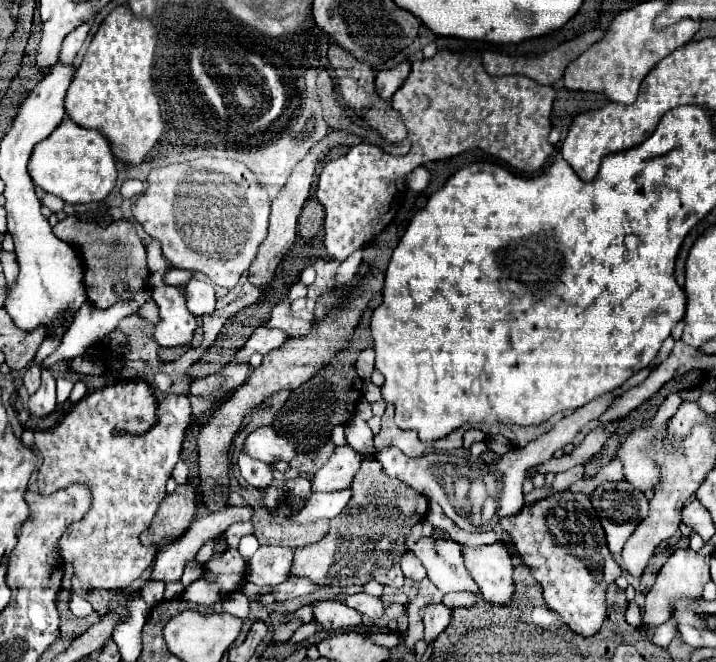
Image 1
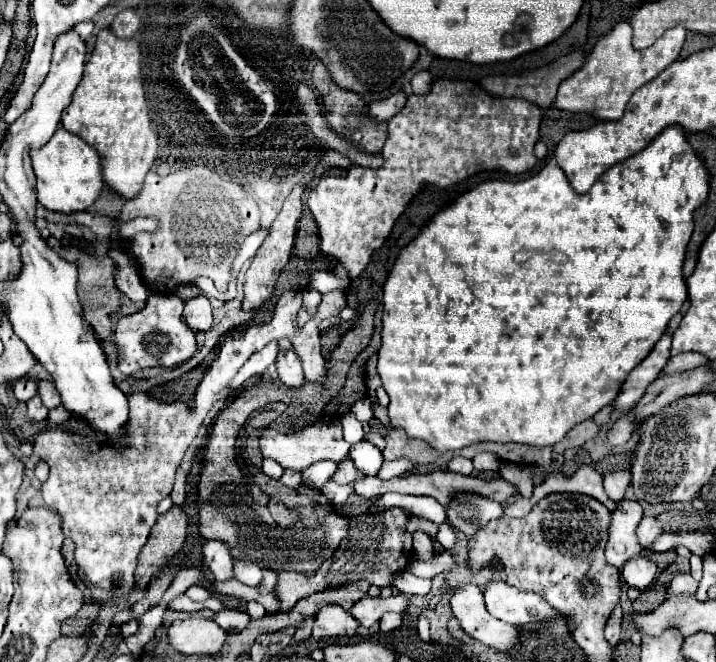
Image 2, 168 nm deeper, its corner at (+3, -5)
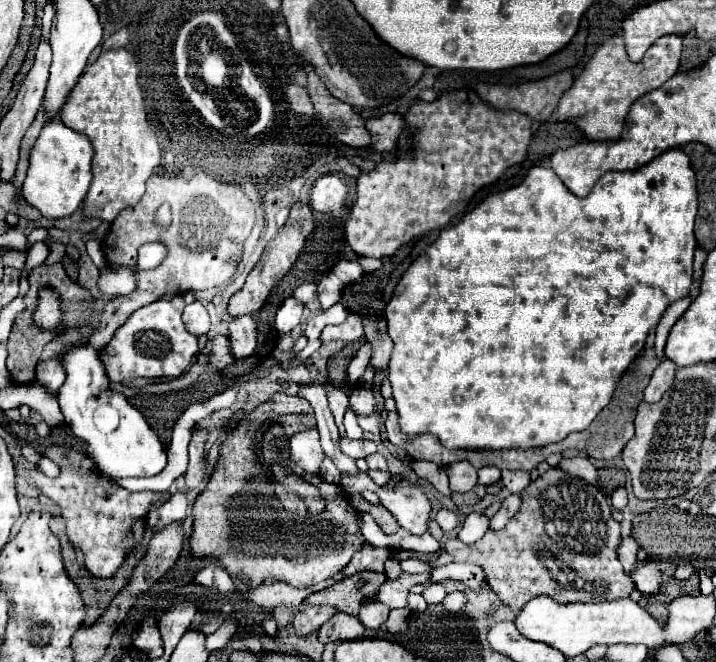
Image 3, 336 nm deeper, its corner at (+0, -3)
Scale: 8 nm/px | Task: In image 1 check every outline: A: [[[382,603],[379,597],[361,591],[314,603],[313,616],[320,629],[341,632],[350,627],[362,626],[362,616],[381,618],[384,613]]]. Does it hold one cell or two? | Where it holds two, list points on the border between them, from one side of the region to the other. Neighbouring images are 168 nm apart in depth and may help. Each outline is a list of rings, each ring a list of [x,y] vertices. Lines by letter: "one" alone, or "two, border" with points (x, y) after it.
A: two, border (342, 598), (347, 605), (357, 609), (363, 615)

